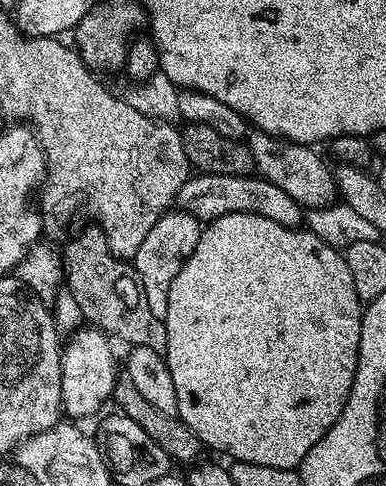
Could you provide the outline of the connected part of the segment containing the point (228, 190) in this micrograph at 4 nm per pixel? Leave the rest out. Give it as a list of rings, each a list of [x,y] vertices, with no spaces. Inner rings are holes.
[[[202,174],[189,177],[176,194],[175,205],[183,213],[192,214],[198,220],[211,220],[226,214],[257,214],[274,220],[274,224],[299,227],[302,222],[302,207],[278,184],[270,184],[265,178],[248,174]]]

